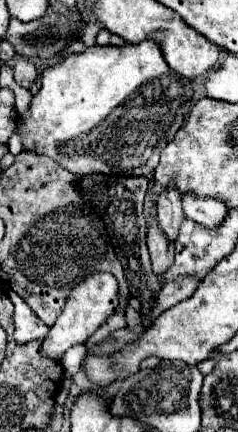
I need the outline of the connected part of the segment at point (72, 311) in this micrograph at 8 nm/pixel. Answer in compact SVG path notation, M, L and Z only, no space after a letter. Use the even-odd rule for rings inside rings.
M96 273L84 279L84 283L76 285L64 305L64 311L56 319L56 323L50 327L50 333L44 339L44 353L50 359L60 359L70 347L78 343L86 343L88 337L116 311L118 307L118 281L112 273Z

